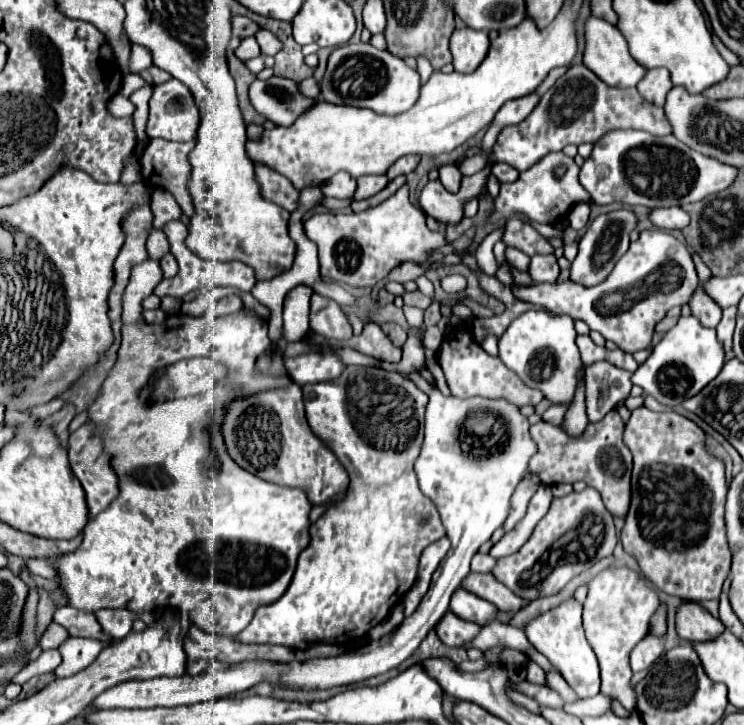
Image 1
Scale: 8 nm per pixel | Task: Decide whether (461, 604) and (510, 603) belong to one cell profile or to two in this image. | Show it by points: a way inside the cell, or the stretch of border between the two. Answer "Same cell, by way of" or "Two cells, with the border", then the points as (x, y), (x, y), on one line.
Two cells, with the border (461, 587), (465, 591), (491, 602), (499, 611)

